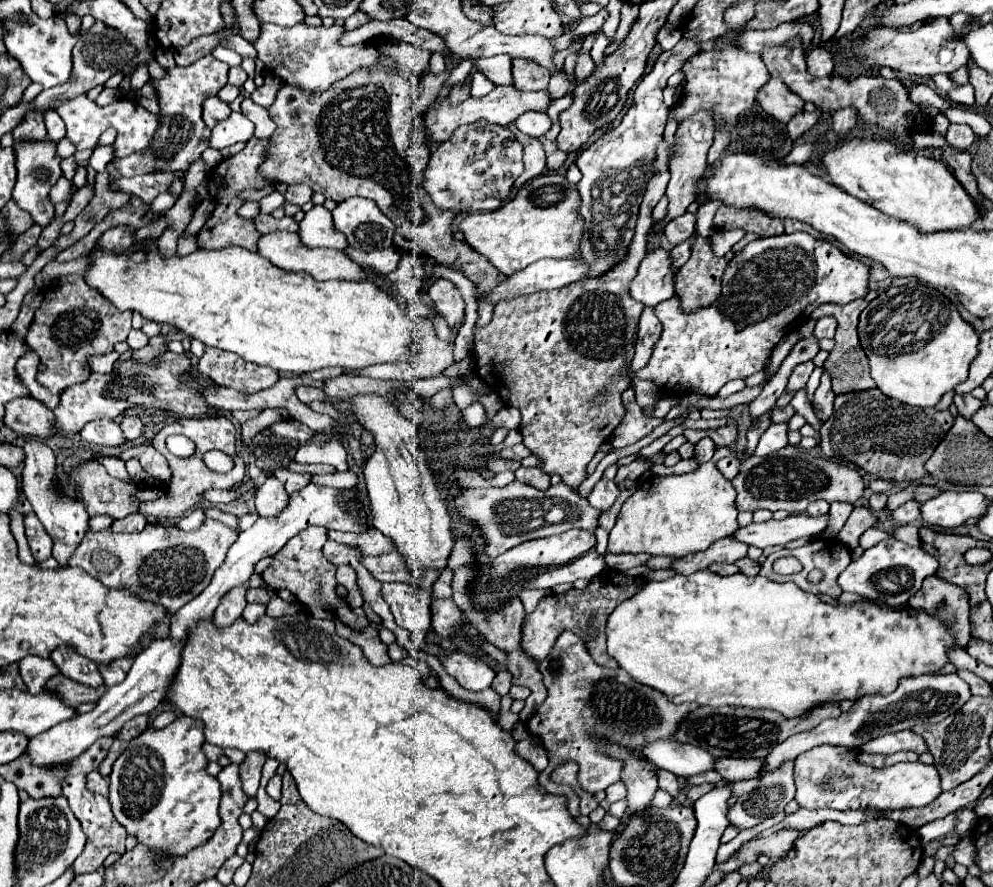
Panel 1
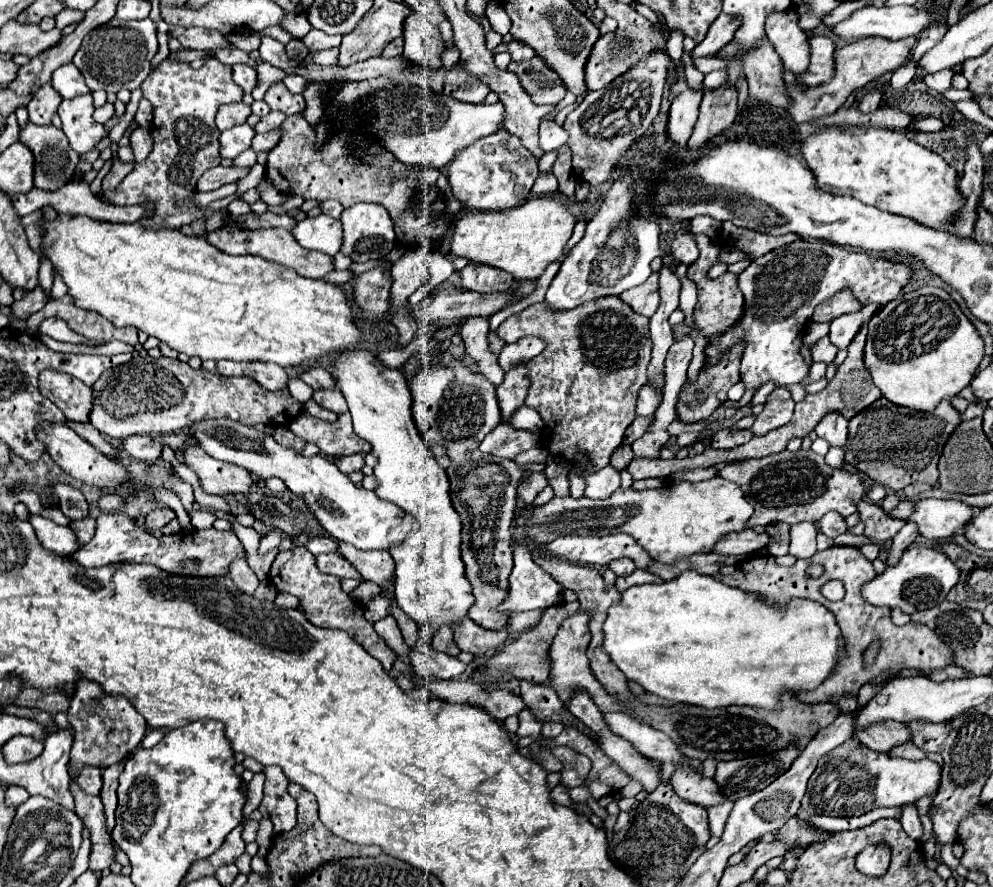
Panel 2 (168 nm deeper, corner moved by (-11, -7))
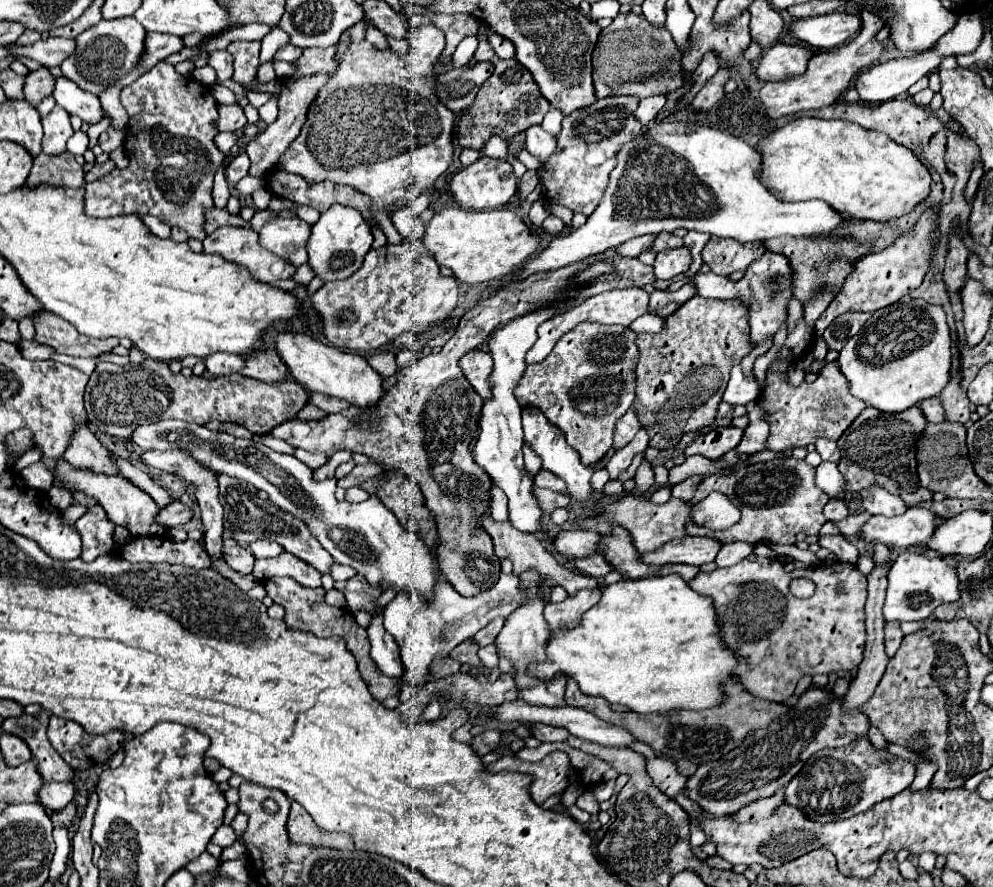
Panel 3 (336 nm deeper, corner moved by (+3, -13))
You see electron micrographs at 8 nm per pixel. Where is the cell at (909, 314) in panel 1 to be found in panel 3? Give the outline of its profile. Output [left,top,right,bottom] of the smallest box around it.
[838,298,952,414]

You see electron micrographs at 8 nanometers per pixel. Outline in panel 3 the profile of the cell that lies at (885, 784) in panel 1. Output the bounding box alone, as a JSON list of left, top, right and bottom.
[786,738,916,822]

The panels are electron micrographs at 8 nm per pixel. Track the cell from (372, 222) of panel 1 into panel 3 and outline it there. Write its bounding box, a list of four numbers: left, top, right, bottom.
[308,204,374,282]

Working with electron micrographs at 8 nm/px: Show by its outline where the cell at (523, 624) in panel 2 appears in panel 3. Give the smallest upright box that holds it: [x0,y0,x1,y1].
[474,618,504,646]

